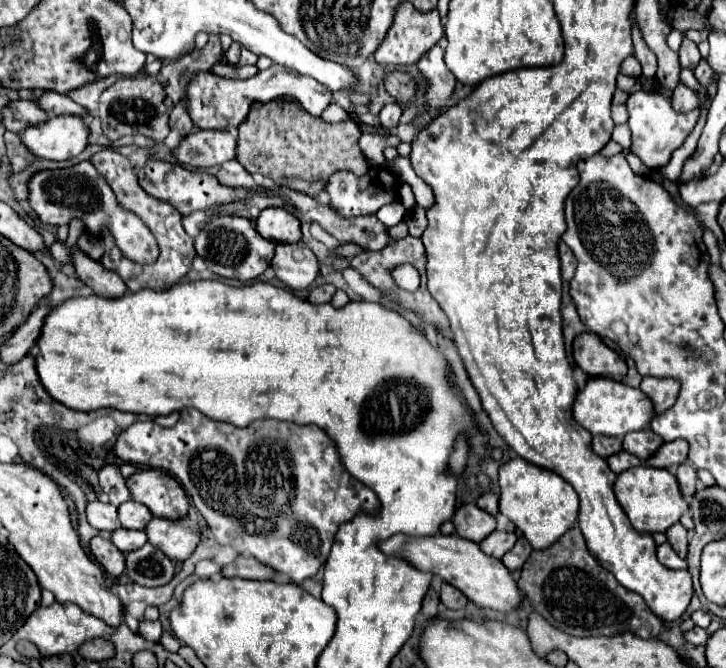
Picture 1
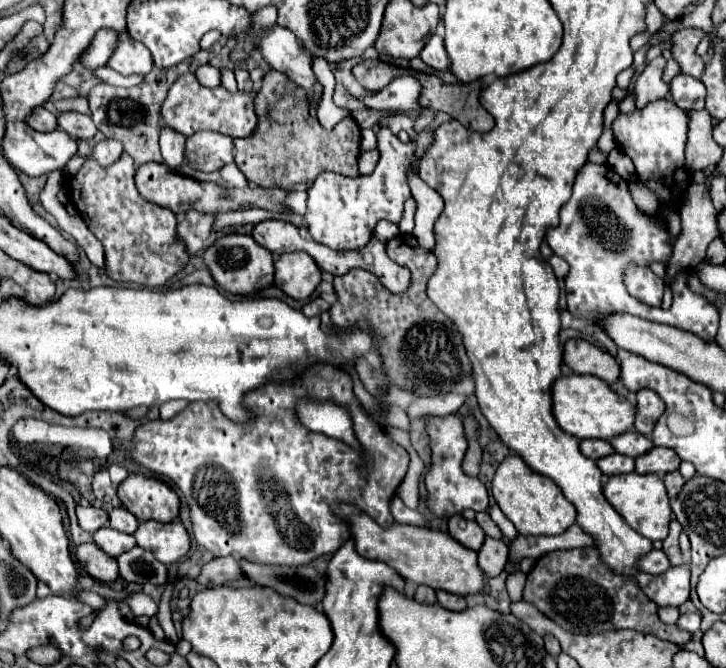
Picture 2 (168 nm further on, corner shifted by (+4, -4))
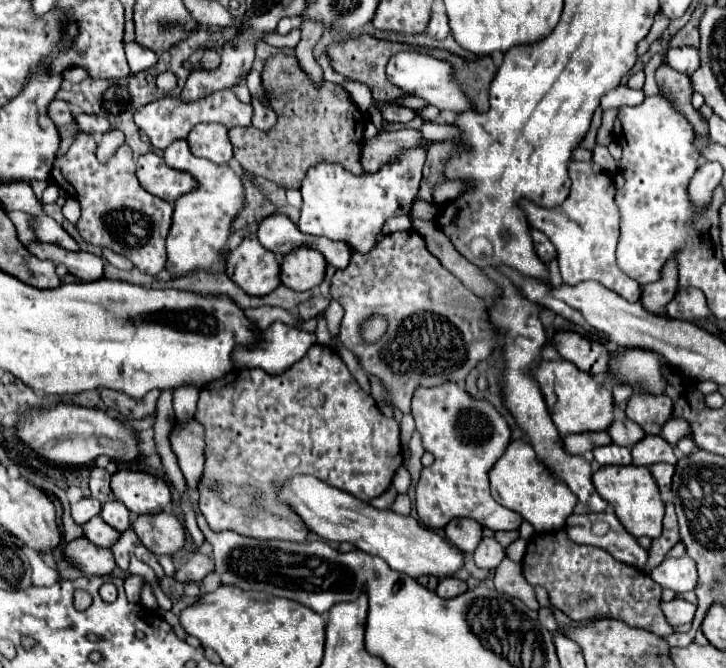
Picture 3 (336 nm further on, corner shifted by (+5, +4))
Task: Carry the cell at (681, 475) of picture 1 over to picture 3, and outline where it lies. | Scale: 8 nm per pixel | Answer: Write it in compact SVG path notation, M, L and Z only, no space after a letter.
M656 463L656 465L652 465L652 475L654 475L660 491L670 491L672 477L674 477L674 465Z

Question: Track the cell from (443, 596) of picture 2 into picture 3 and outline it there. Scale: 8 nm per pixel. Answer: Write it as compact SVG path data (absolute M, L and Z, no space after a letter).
M446 577L446 579L440 579L438 583L438 589L436 589L436 595L442 597L442 599L452 599L452 597L458 597L466 591L466 583L456 579L456 577Z

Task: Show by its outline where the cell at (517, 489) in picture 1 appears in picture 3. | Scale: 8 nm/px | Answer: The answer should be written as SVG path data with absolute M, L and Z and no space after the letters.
M526 439L512 441L506 453L492 467L490 491L500 505L520 513L528 523L534 525L538 533L560 529L576 505L576 495L564 483L558 483L558 479L554 479L542 463L538 463L536 453Z

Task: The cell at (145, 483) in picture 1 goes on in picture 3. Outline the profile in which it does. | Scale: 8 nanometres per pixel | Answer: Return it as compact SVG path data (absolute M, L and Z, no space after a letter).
M120 469L112 475L112 493L138 515L158 513L172 501L170 487L162 477L130 469Z

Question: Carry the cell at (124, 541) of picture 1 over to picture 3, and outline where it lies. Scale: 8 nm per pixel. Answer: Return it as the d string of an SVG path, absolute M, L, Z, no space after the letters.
M92 517L84 525L84 537L90 539L98 547L108 547L110 549L118 541L120 533L114 527L110 527L108 523L104 523L102 517Z

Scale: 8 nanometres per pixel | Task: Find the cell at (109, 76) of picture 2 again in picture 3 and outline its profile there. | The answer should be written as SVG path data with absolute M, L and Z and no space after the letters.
M70 67L70 69L66 69L62 75L64 75L64 79L68 79L68 81L72 81L72 83L80 83L82 79L90 77L90 73L88 73L84 67Z

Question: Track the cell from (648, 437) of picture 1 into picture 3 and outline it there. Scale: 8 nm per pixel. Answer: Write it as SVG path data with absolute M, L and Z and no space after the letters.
M630 419L626 421L614 421L608 429L608 435L612 437L612 441L616 445L624 445L624 447L632 447L638 441L642 441L642 437L646 437L646 433L642 431L642 427Z

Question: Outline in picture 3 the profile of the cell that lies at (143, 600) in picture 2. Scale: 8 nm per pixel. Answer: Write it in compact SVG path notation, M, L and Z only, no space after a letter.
M130 575L124 581L124 589L126 589L126 597L130 603L140 603L140 593L144 587L144 579L140 575Z

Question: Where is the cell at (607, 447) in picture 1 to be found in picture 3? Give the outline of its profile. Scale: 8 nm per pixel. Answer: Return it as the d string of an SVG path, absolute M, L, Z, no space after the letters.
M598 431L598 433L576 433L576 435L568 435L564 439L564 449L572 455L584 455L586 451L592 451L594 447L600 445L610 445L612 439L606 431Z

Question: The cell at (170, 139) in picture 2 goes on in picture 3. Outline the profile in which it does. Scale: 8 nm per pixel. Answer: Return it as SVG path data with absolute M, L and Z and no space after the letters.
M186 139L168 145L168 149L164 151L164 161L174 169L188 171L198 181L196 191L182 195L174 203L172 227L166 239L166 251L168 251L166 269L172 275L186 275L194 269L212 269L212 263L220 261L220 249L228 239L232 219L236 217L242 205L240 177L228 165L216 165L212 161L194 157L188 149Z

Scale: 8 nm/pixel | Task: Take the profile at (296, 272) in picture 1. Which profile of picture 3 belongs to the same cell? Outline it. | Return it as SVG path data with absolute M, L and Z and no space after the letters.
M296 247L284 255L280 265L280 281L292 291L308 291L322 283L326 273L326 259L312 247Z

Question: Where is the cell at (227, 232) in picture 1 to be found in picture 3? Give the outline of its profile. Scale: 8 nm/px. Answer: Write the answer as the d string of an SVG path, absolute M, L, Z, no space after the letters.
M244 239L236 249L232 249L226 255L226 275L250 295L268 295L270 291L274 291L280 285L278 273L280 273L280 267L278 267L276 255L264 249L256 239Z

